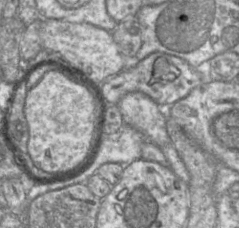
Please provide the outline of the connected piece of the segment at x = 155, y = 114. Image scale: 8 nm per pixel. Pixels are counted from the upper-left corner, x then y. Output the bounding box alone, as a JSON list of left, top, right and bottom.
[117,91,172,147]

